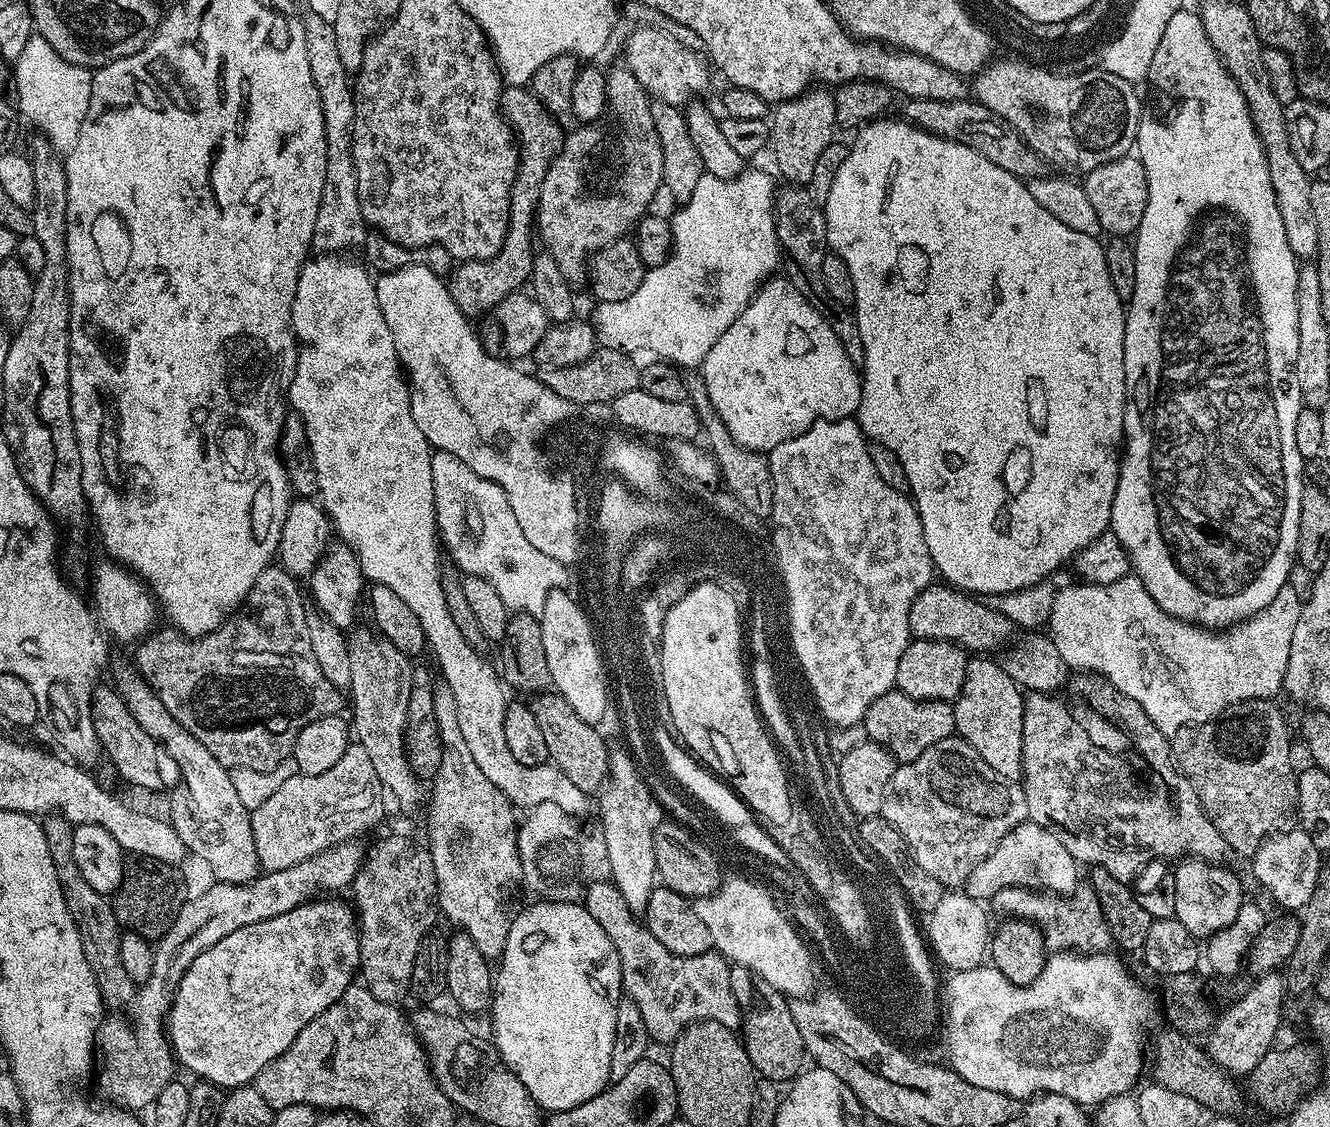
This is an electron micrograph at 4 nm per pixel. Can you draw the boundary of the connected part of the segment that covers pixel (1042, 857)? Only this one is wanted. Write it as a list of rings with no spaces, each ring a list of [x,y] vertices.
[[[1031,822],[1014,826],[992,853],[974,870],[970,870],[970,878],[966,878],[963,893],[970,898],[988,902],[992,897],[1007,893],[1009,890],[1032,890],[1041,888],[1048,894],[1071,894],[1078,886],[1076,880],[1078,861],[1058,842],[1058,838],[1048,828],[1043,828]]]

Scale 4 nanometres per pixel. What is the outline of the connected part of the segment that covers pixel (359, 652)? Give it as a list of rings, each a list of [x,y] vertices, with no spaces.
[[[353,631],[347,637],[350,656],[350,693],[352,692],[352,716],[350,715],[350,732],[355,743],[366,750],[370,762],[374,765],[374,774],[378,774],[380,787],[389,797],[396,799],[396,804],[404,812],[412,812],[420,803],[425,803],[426,788],[420,785],[421,777],[408,760],[406,747],[406,729],[408,727],[408,703],[412,697],[413,661],[401,654],[390,641],[375,631]]]

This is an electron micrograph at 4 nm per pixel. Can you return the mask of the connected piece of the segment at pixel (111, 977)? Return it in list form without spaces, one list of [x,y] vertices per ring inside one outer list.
[[[49,815],[43,821],[46,834],[46,846],[50,846],[50,858],[54,858],[54,870],[58,873],[58,886],[62,886],[62,898],[66,898],[66,910],[70,910],[70,918],[74,918],[74,926],[78,926],[78,934],[82,938],[82,954],[86,954],[86,962],[90,962],[90,970],[94,974],[94,982],[98,982],[100,996],[104,999],[105,1009],[127,1009],[136,999],[138,986],[126,974],[119,953],[119,942],[122,929],[116,921],[111,899],[103,892],[96,892],[86,878],[78,870],[78,862],[74,862],[74,825],[64,816]]]

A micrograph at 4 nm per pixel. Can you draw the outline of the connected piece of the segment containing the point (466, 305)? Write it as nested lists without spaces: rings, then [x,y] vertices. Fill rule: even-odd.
[[[513,91],[508,92],[504,97],[504,108],[507,109],[508,116],[511,117],[511,125],[514,128],[514,136],[518,141],[519,164],[521,172],[519,173],[519,183],[515,189],[515,203],[513,207],[513,222],[510,225],[510,234],[508,242],[504,246],[504,250],[500,253],[499,259],[493,260],[493,263],[486,264],[477,260],[466,260],[455,265],[454,271],[447,277],[446,283],[450,294],[454,298],[457,306],[463,310],[465,316],[469,318],[483,317],[492,311],[494,306],[498,306],[498,302],[502,302],[511,292],[521,291],[529,283],[529,276],[532,272],[532,259],[534,257],[534,249],[532,250],[532,236],[534,240],[534,229],[528,225],[528,211],[531,211],[532,201],[539,197],[539,188],[542,186],[545,174],[548,173],[548,166],[558,153],[564,142],[566,132],[558,129],[555,125],[551,125],[547,121],[544,106],[535,94],[524,95],[524,92]]]

